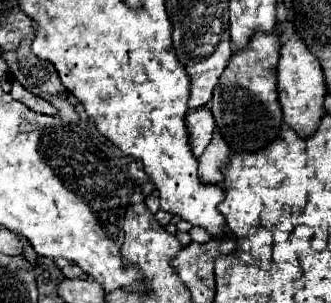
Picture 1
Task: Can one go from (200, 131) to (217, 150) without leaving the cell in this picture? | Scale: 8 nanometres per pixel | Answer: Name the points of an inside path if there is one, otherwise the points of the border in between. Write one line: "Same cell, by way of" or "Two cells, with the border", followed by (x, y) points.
Two cells, with the border (198, 158), (206, 150), (206, 147), (212, 140), (212, 135), (215, 130)

